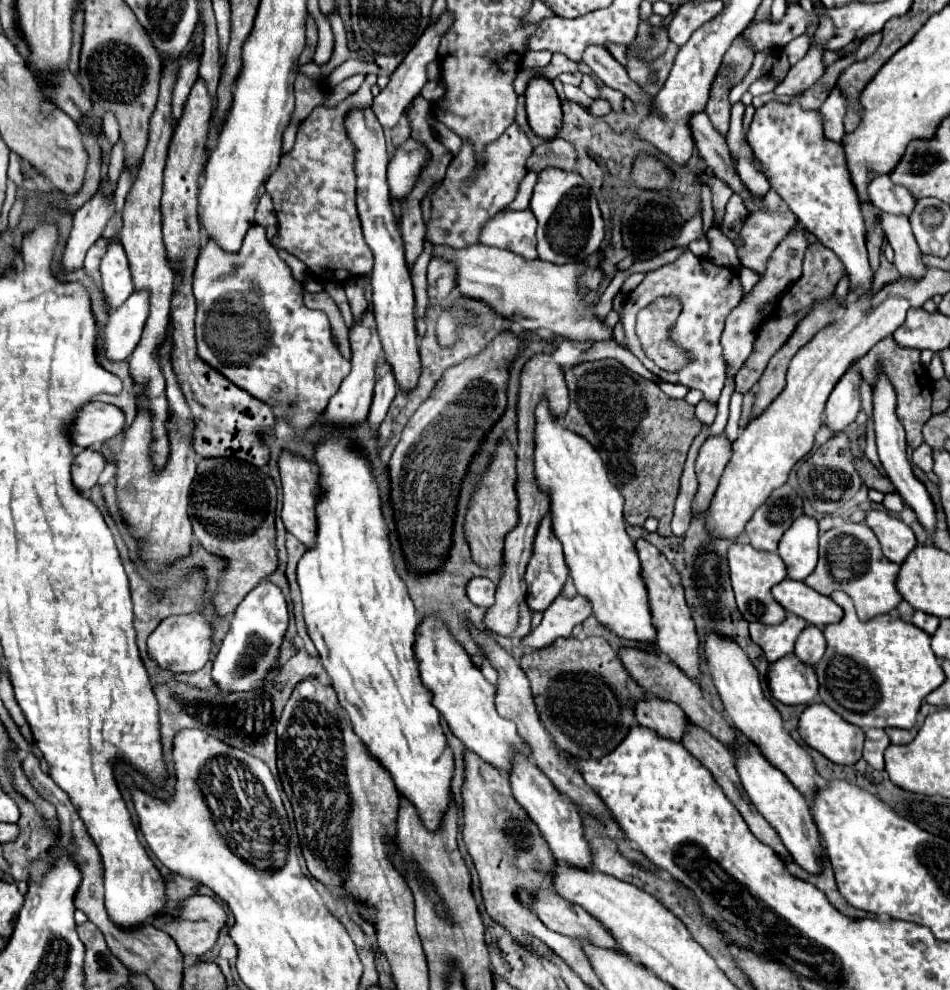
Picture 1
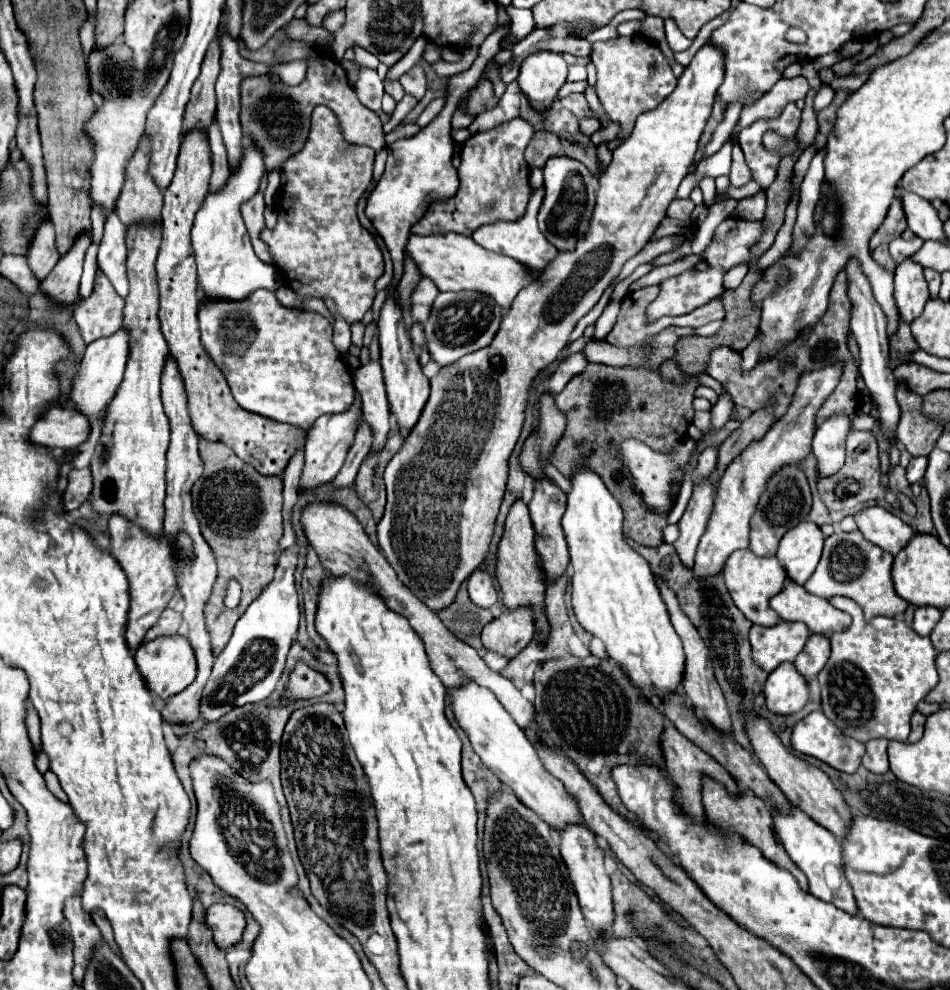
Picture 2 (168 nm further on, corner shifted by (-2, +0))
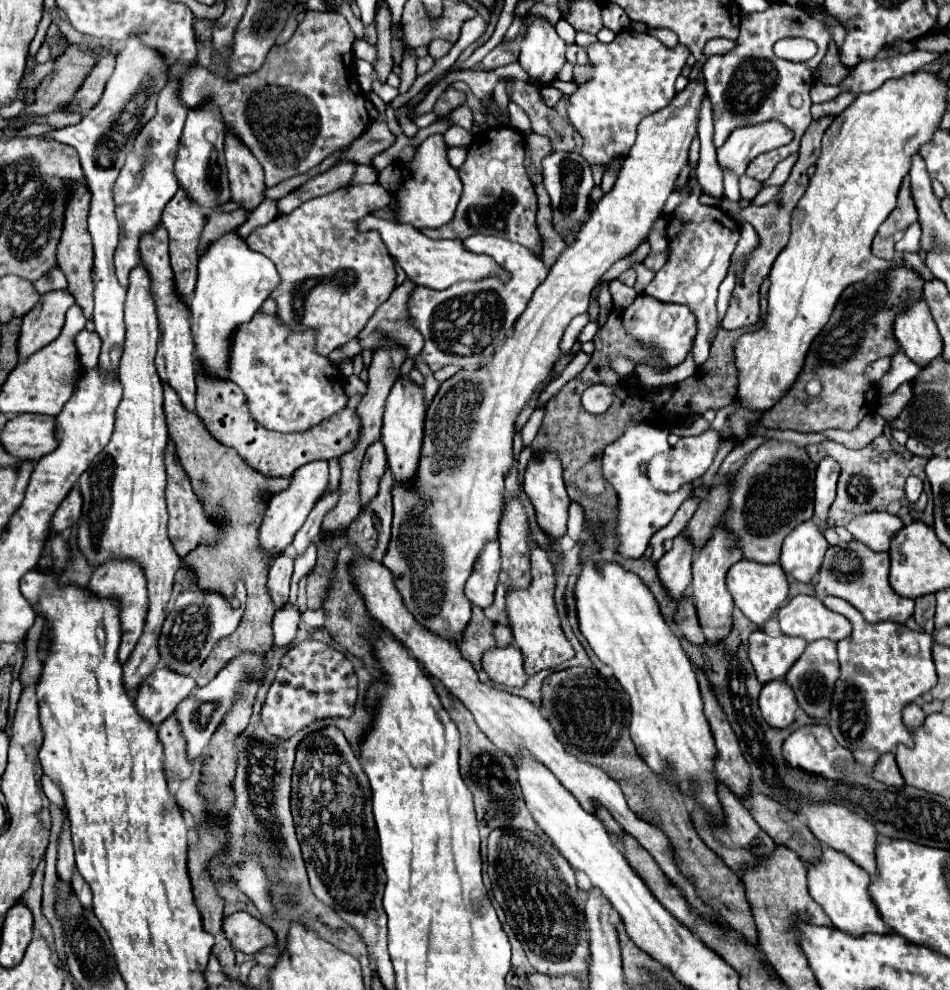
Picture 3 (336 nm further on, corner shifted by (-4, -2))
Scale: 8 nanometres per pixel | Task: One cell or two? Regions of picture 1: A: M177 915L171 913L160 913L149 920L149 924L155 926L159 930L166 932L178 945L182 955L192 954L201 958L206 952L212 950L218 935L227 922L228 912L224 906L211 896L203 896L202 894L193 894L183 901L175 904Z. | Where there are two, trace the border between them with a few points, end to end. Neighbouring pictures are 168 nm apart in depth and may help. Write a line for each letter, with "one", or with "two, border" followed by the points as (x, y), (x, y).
A: one

